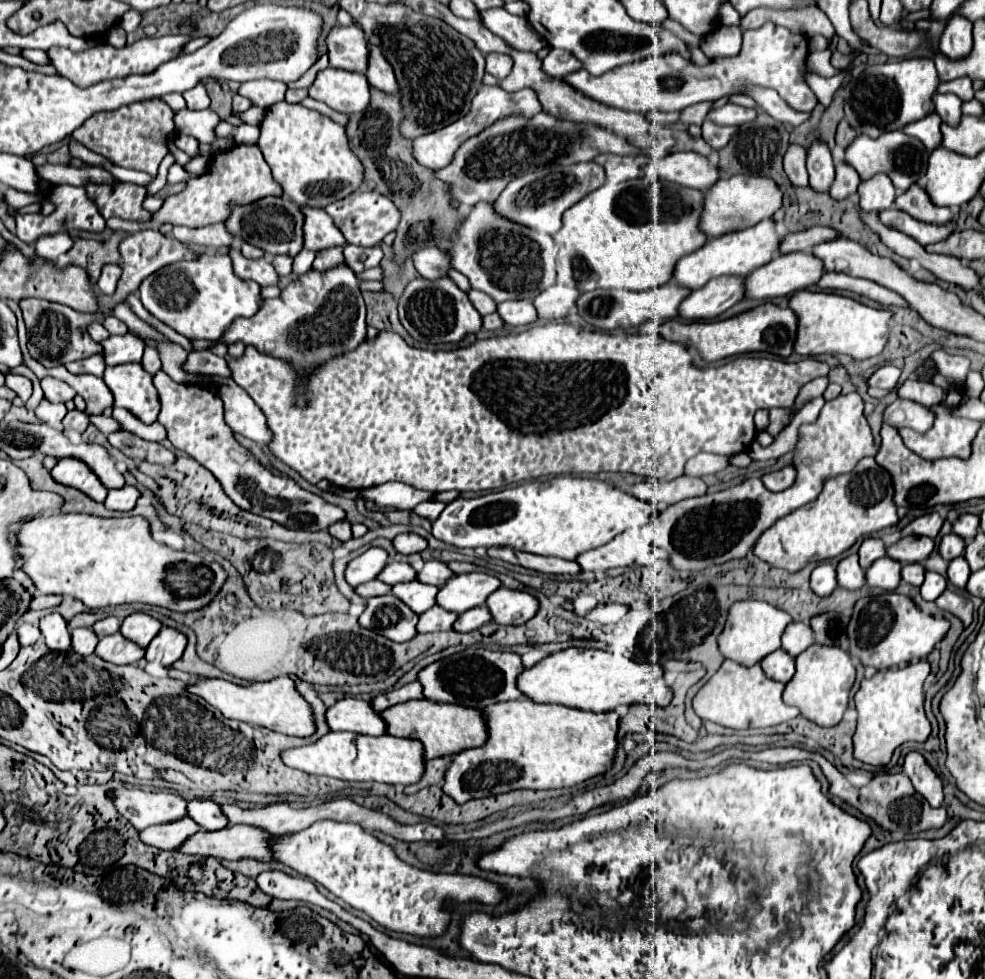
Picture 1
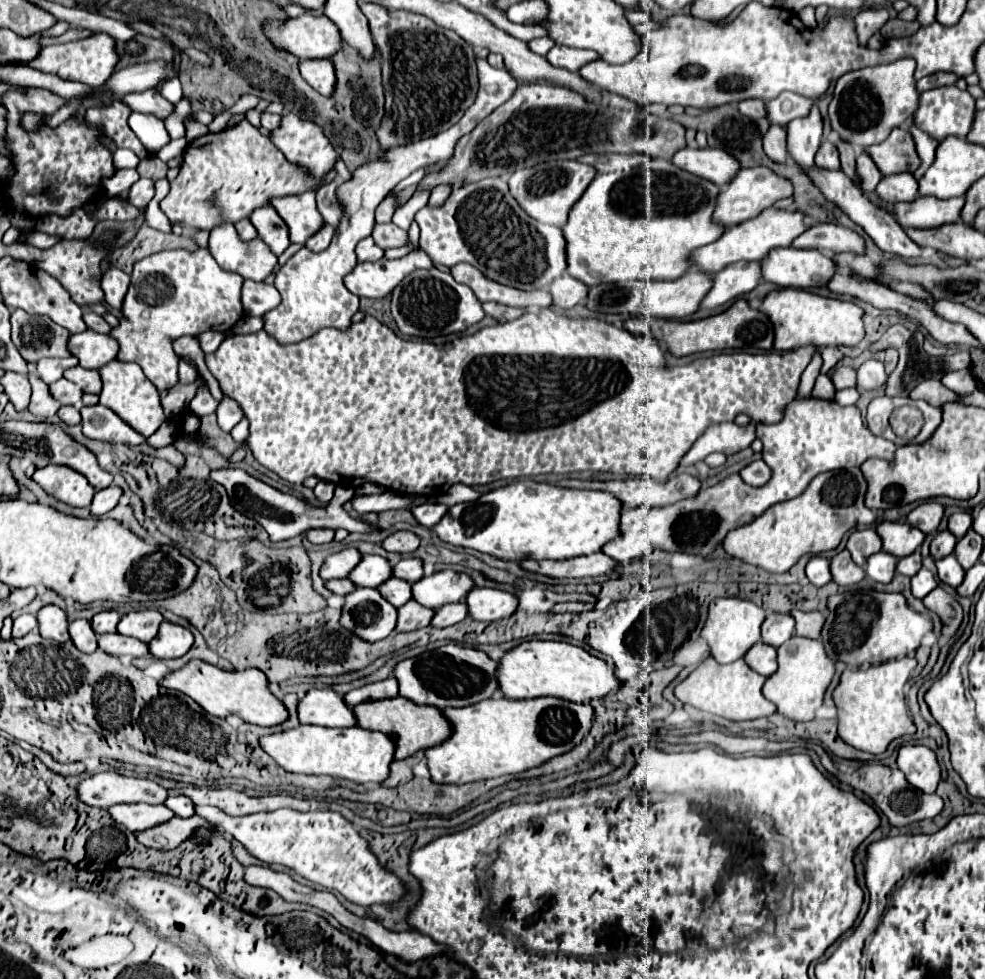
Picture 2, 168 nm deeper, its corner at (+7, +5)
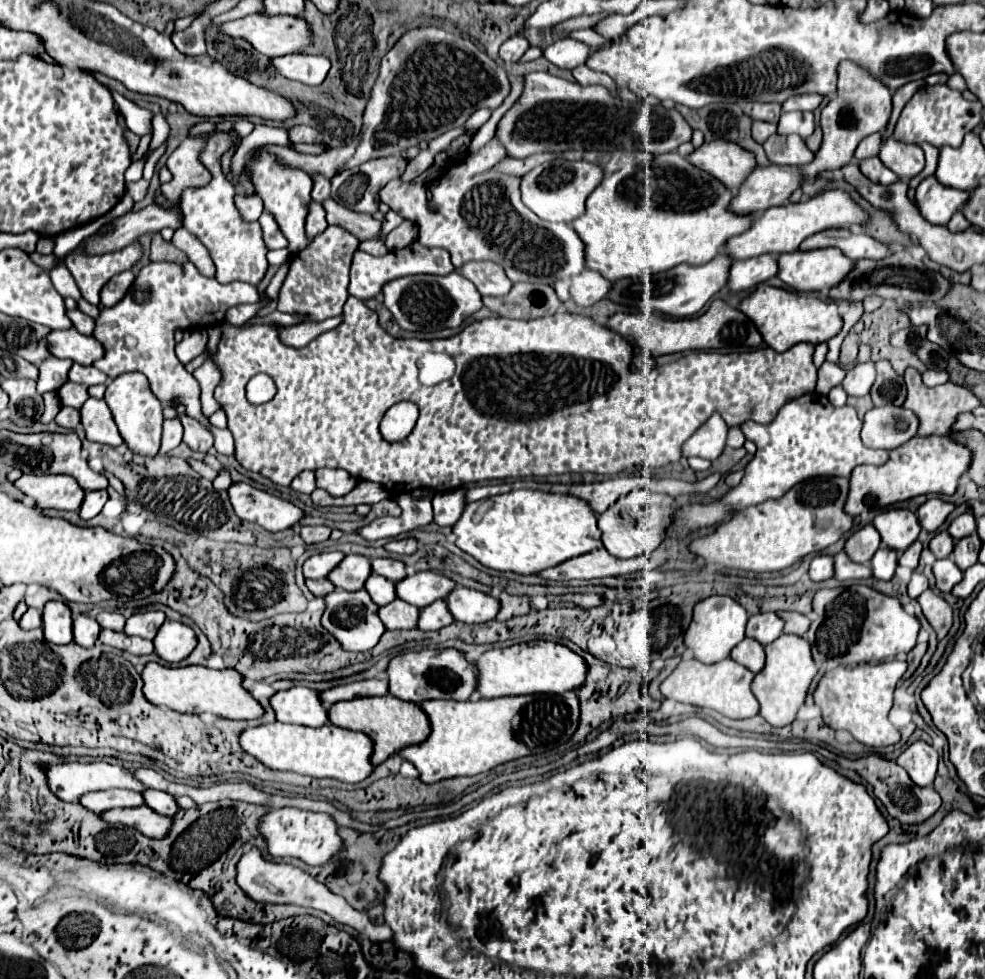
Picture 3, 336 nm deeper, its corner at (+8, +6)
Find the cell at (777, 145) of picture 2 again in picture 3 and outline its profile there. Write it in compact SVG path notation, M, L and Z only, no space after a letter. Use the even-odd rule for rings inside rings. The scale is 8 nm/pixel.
M753 120L753 124L751 124L751 134L759 144L763 144L773 132L777 132L777 124L759 122L759 120Z

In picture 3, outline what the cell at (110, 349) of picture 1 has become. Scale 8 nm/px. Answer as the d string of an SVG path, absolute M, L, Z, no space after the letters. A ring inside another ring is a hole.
M75 328L51 330L47 348L55 358L69 358L81 366L91 366L103 356L103 346L93 336L83 336Z

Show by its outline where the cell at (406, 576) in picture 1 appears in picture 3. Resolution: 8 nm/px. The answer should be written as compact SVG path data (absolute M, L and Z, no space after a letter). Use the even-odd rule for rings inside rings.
M349 554L327 574L327 578L339 590L357 592L363 588L369 574L371 574L369 558L359 556L359 554Z

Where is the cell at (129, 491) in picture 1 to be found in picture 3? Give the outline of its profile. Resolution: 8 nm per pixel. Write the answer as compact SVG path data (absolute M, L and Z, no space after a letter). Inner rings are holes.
M97 490L97 492L85 494L85 500L83 500L81 508L79 508L79 516L81 516L83 520L95 518L95 516L101 512L103 504L107 502L107 498L109 498L109 496L107 496L105 490Z

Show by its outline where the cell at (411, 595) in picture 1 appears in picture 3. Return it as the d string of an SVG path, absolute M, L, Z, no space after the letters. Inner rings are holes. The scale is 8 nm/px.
M371 574L365 582L365 592L369 592L371 600L377 604L377 606L385 606L389 602L393 602L397 598L395 594L395 584L385 580L383 576L377 576L377 574Z

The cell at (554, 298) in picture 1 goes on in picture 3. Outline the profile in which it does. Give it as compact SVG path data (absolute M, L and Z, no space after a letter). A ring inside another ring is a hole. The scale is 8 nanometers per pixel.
M583 270L571 280L571 298L579 306L593 306L609 294L611 286L613 284L595 270Z

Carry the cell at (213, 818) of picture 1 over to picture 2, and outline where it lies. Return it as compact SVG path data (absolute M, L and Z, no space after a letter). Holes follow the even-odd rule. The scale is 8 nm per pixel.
M174 795L174 797L168 797L166 807L170 807L178 817L192 817L196 811L194 811L194 803L190 801L190 797L186 795Z

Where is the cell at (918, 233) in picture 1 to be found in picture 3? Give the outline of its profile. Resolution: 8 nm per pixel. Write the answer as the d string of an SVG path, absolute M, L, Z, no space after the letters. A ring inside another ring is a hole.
M935 174L917 186L915 196L921 216L931 224L947 224L951 216L969 200L969 192L941 184Z

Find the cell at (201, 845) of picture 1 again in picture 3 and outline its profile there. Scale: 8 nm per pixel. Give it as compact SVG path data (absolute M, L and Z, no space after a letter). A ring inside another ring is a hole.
M137 806L137 808L111 808L103 814L99 814L101 820L109 824L123 824L133 826L145 836L165 836L169 832L173 820L167 816L157 816L151 808Z

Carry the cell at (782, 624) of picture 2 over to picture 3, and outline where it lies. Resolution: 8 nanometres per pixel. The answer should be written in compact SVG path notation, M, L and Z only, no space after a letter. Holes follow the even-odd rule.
M775 612L751 616L745 628L745 636L761 642L763 646L773 642L781 634L783 634L783 620Z

